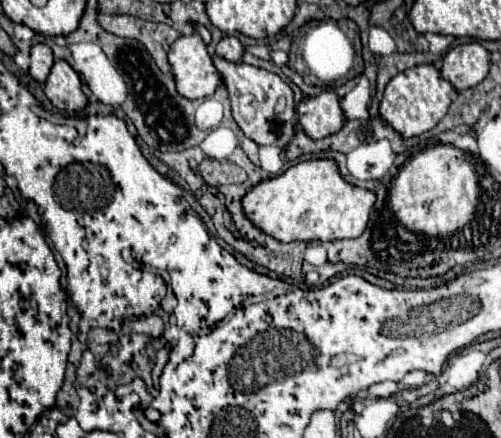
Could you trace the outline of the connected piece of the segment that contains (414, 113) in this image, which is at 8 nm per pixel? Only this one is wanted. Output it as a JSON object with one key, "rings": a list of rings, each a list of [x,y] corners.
{"rings":[[[431,64],[413,66],[391,78],[391,82],[383,92],[379,114],[403,140],[409,140],[435,128],[437,122],[447,114],[453,96],[455,96],[455,88],[439,76],[439,70],[435,66]]]}

